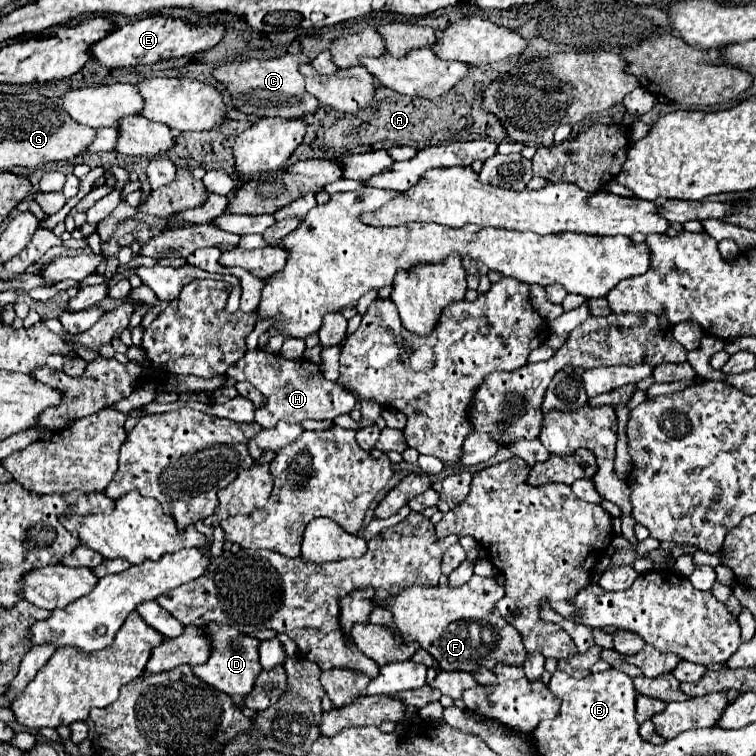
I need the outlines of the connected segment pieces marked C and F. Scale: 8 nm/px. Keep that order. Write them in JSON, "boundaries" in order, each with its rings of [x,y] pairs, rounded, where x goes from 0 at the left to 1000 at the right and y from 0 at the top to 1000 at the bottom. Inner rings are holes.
{"boundaries":[[[[390,71],[361,77],[361,79],[324,79],[324,82],[303,82],[282,93],[287,108],[292,108],[308,130],[313,146],[337,153],[377,153],[377,156],[406,156],[422,146],[422,132],[403,119],[403,103],[396,95],[401,82],[411,82],[411,77]]],[[[626,762],[607,778],[594,775],[544,775],[533,780],[528,788],[515,794],[509,802],[520,810],[522,828],[528,831],[536,849],[554,849],[560,860],[565,860],[589,889],[628,889],[634,884],[652,886],[657,878],[681,878],[692,881],[697,873],[697,860],[692,854],[692,844],[687,836],[657,810],[655,799],[668,788],[665,775],[660,775],[652,765]]]]}

